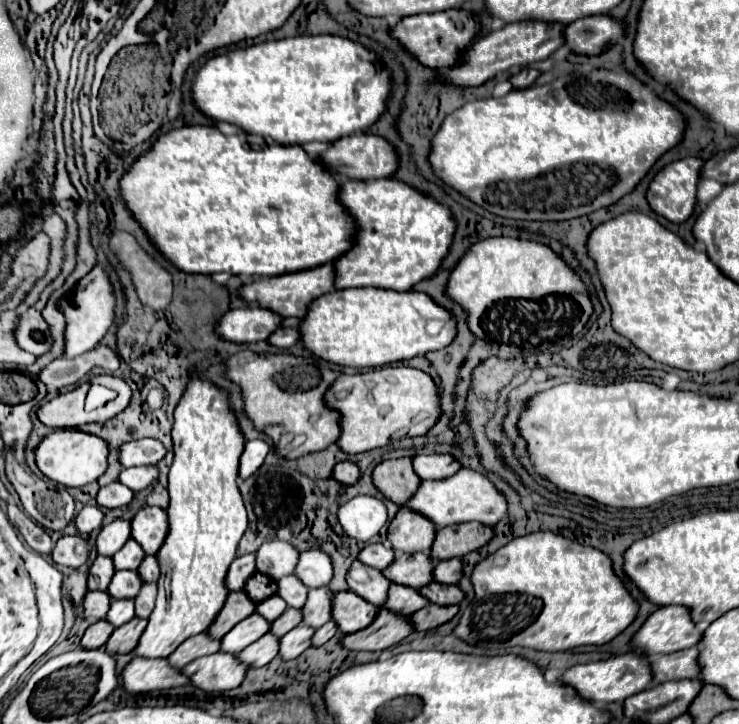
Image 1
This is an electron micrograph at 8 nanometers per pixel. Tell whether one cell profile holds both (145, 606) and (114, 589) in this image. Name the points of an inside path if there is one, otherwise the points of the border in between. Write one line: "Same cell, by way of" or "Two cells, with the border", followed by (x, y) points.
Two cells, with the border (134, 599), (140, 593), (143, 583)

